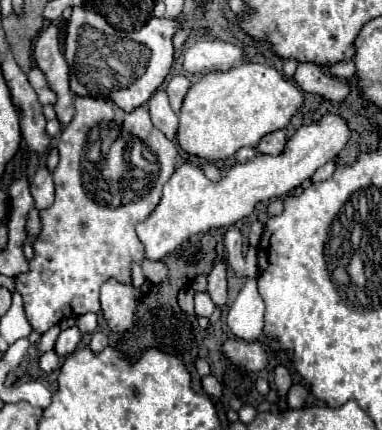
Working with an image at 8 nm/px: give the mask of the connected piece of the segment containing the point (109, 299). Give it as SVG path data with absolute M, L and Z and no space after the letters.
M105 282L101 288L101 308L105 314L105 320L111 330L125 332L131 328L131 322L135 318L135 306L137 296L145 294L149 290L149 282L145 282L143 288L135 286L123 286L119 282Z

